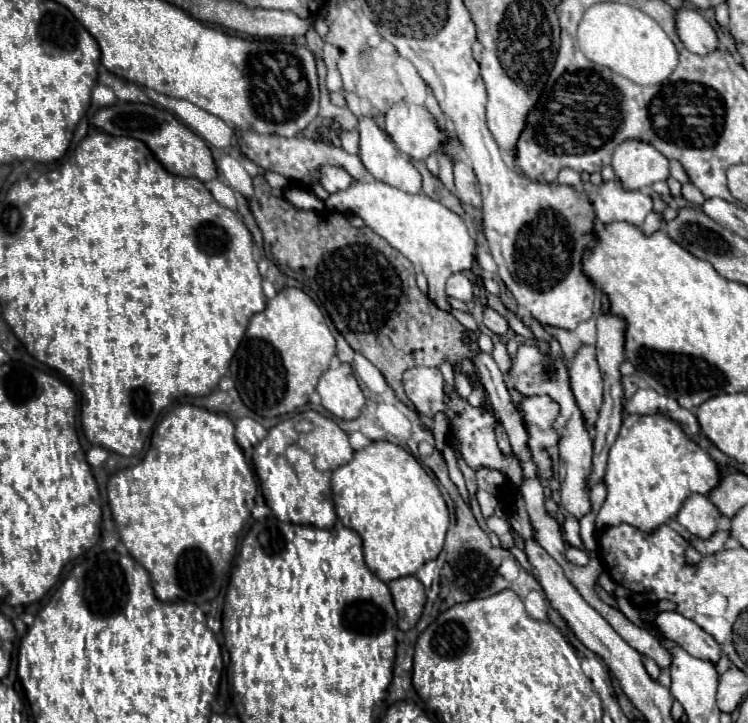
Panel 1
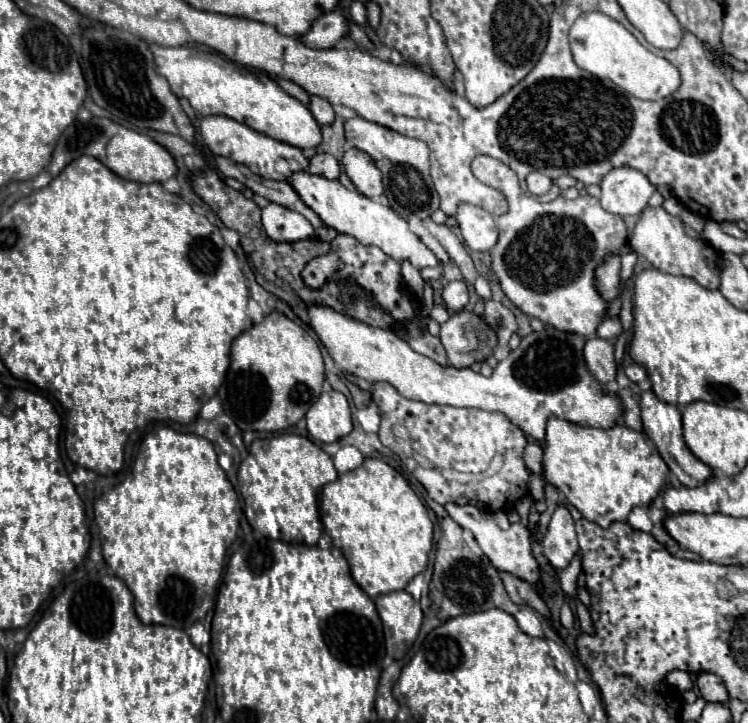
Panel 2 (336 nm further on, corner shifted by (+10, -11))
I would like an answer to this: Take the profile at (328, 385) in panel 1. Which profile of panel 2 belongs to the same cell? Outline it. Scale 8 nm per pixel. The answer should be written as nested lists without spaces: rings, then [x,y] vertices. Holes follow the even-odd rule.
[[[342,392],[322,394],[306,412],[306,428],[318,442],[330,444],[352,432],[350,406]]]

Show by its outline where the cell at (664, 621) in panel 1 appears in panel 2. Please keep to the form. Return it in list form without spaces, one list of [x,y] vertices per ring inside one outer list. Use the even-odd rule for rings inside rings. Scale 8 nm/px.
[[[702,672],[696,680],[696,686],[700,690],[700,696],[706,700],[706,702],[722,702],[726,704],[728,702],[728,692],[722,684],[722,680],[716,676],[716,674],[708,674],[708,672]]]

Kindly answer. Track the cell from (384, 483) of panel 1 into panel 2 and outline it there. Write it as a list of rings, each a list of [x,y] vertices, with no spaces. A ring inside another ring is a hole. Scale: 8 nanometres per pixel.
[[[368,458],[368,466],[360,466],[352,472],[338,476],[336,482],[330,482],[322,488],[320,494],[320,518],[324,532],[332,538],[332,544],[342,550],[350,564],[354,582],[370,596],[404,590],[406,584],[420,572],[426,570],[428,552],[432,550],[432,522],[428,510],[408,486],[408,482],[386,462],[378,458]]]

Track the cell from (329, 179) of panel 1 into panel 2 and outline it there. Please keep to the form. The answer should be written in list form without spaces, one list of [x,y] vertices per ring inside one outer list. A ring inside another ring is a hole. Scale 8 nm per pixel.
[[[314,154],[310,158],[310,166],[308,166],[310,174],[320,174],[324,178],[336,180],[340,174],[340,166],[338,160],[332,154]]]

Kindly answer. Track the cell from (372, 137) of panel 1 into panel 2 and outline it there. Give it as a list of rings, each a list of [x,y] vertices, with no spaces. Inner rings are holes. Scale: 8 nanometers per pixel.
[[[348,148],[342,158],[342,166],[346,176],[358,188],[358,192],[362,192],[368,198],[380,198],[384,194],[380,170],[374,166],[370,156],[366,156],[362,150]]]

